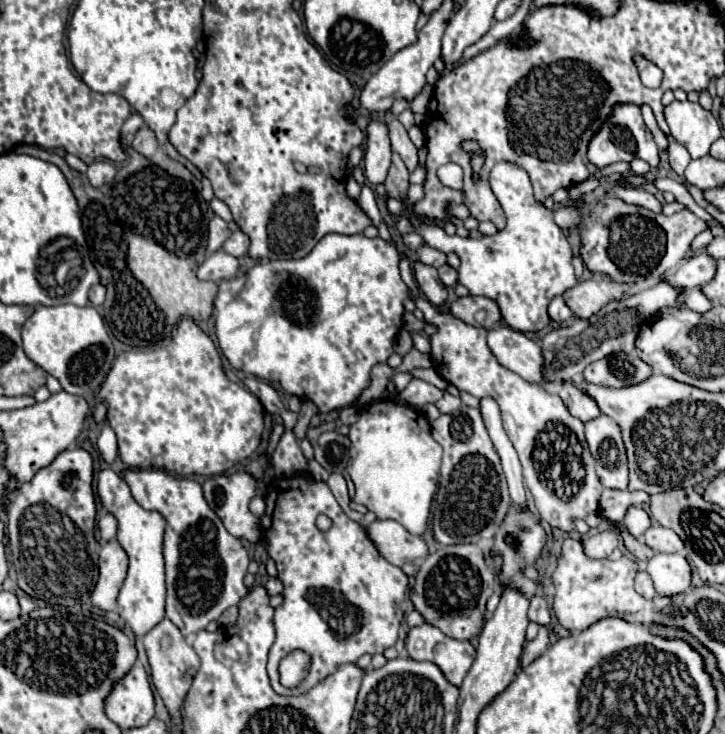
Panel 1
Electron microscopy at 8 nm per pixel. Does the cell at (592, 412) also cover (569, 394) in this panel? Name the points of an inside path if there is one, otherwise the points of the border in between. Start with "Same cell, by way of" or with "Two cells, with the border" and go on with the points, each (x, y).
Same cell, by way of (580, 403)

